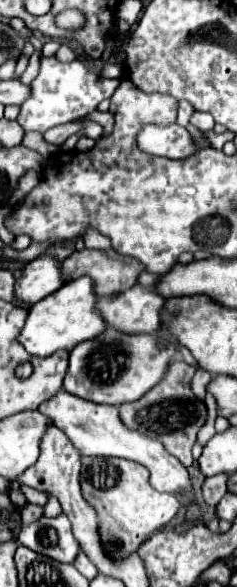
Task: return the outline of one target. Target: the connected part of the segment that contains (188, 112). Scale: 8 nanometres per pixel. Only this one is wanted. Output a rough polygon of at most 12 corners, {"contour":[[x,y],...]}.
{"contour":[[186,101],[178,107],[178,125],[186,127],[194,107]]}

